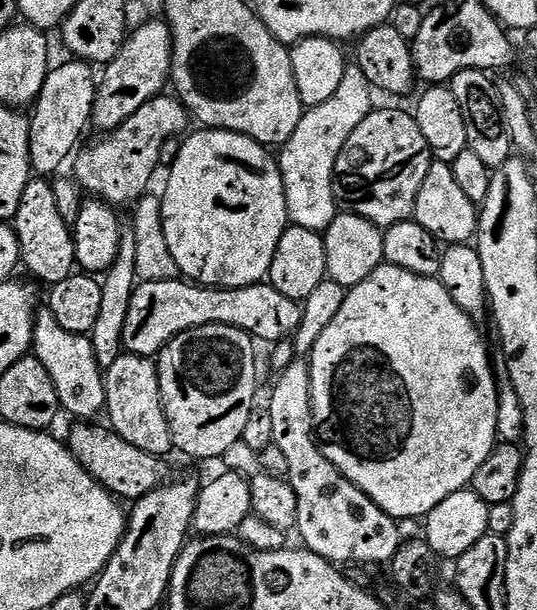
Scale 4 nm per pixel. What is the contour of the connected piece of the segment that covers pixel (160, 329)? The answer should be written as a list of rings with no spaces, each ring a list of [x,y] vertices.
[[[179,278],[140,281],[132,292],[122,349],[128,354],[154,359],[174,338],[181,336],[181,332],[202,326],[232,326],[260,343],[274,344],[294,335],[294,330],[303,322],[303,309],[300,303],[281,296],[281,292],[269,284],[225,290]]]

